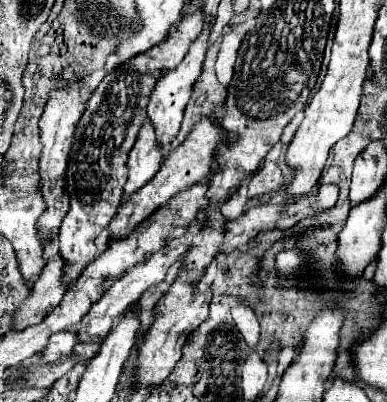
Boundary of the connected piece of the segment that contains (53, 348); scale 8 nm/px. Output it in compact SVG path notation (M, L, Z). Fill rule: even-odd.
M57 332L55 336L51 336L51 340L47 342L47 348L43 350L43 364L69 356L75 344L77 344L75 332Z

